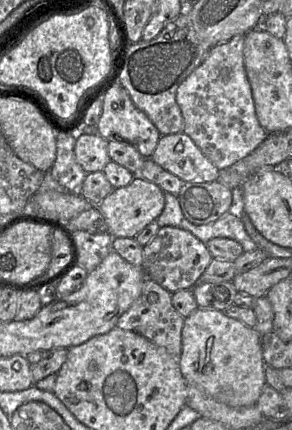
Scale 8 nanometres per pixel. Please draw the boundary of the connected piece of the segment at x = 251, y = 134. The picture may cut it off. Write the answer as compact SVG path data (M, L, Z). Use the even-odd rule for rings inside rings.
M245 35L212 47L206 59L178 87L176 102L184 119L187 134L218 170L226 169L258 148L269 133L260 125L256 115L252 89L244 65Z

